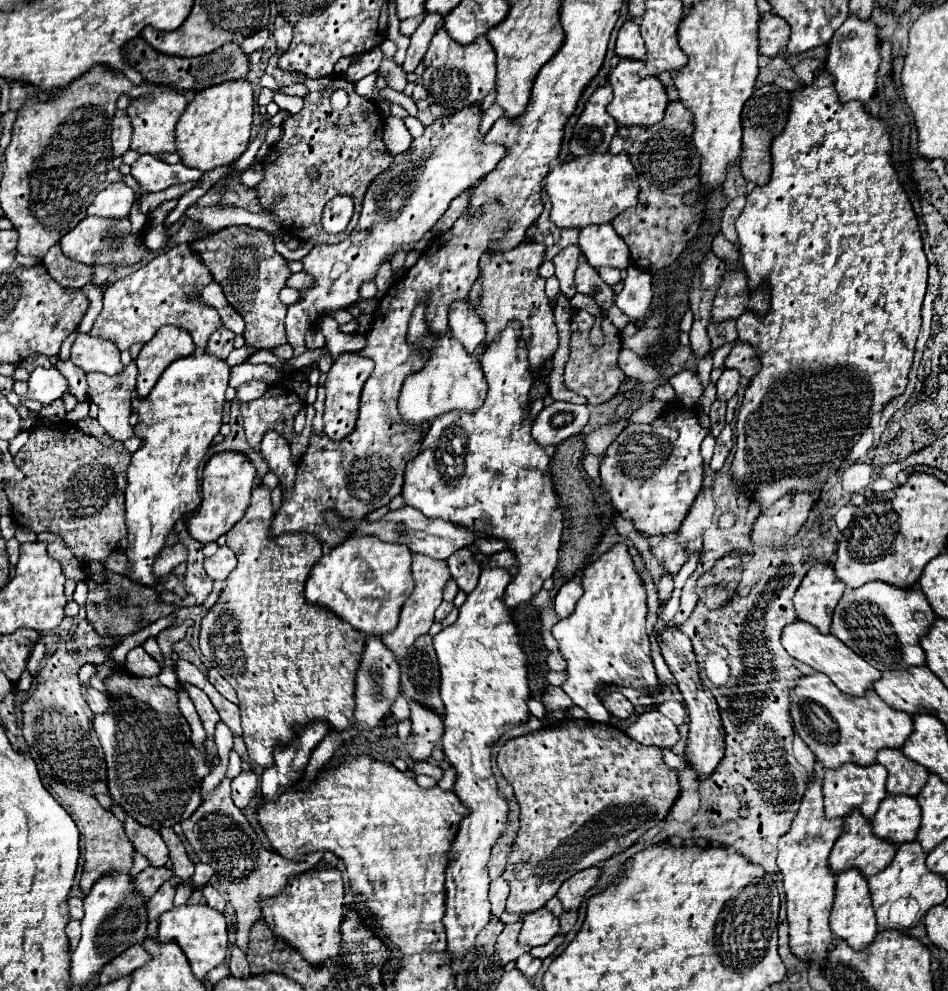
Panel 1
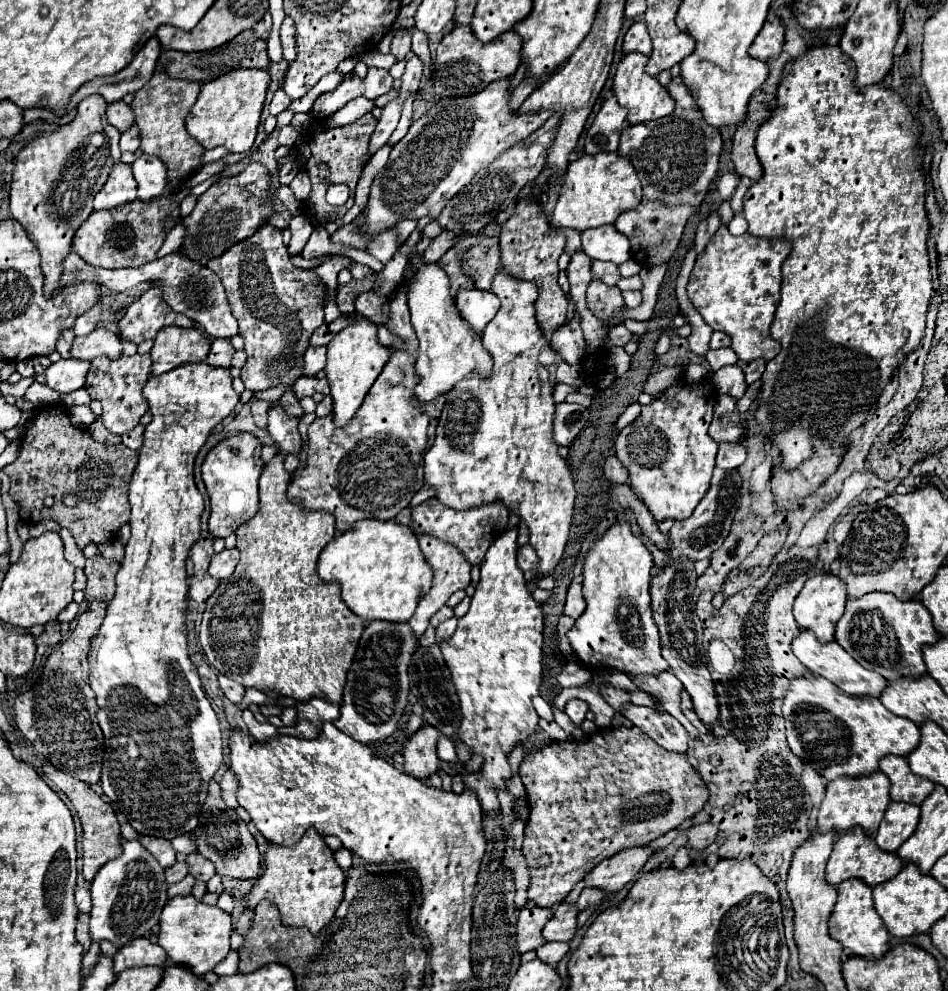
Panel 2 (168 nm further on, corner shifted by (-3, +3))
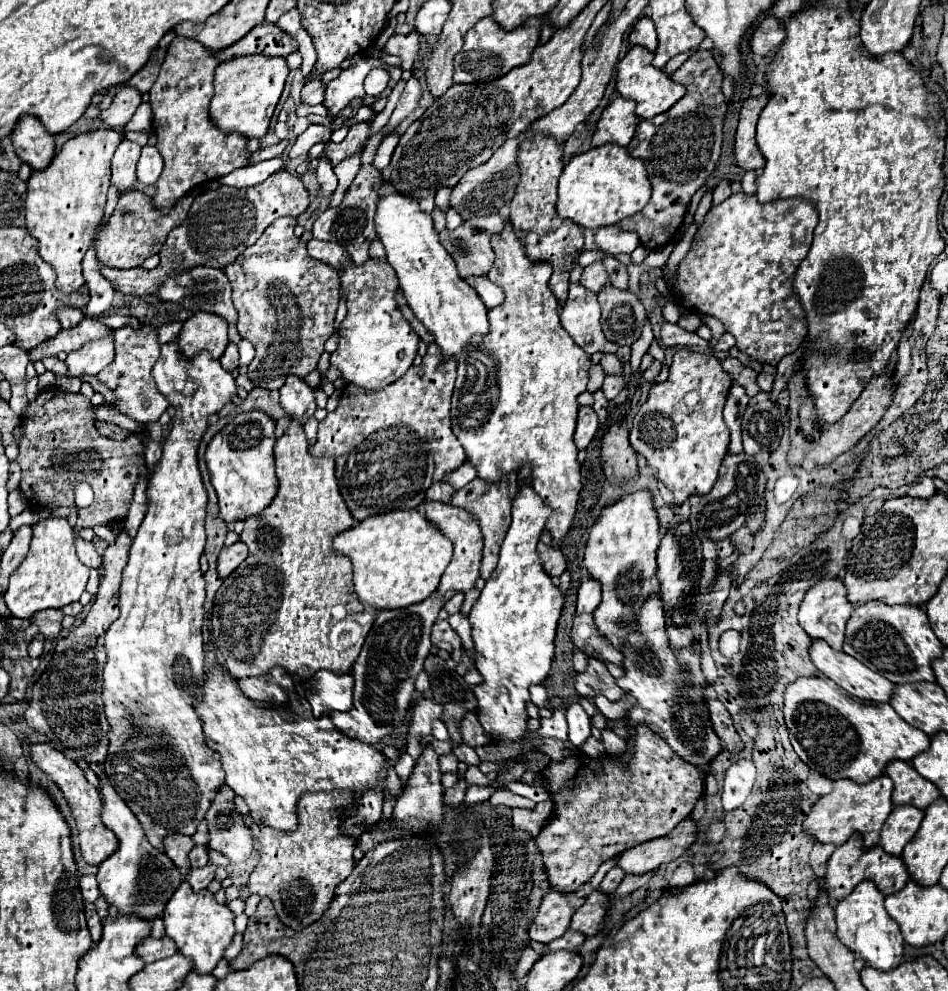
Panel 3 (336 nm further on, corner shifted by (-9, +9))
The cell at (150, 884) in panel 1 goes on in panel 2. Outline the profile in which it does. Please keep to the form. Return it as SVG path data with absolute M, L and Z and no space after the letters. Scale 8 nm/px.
M180 861L180 863L174 863L172 867L164 869L164 877L166 877L168 885L172 885L172 883L178 883L178 881L182 881L182 879L186 877L186 873L188 873L188 865L186 865L184 861Z

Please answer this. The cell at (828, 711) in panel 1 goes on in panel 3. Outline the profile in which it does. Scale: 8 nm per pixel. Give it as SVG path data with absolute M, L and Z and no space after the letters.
M798 677L784 691L784 719L788 725L790 741L796 755L820 775L836 781L836 779L852 779L854 783L868 783L884 773L884 767L894 761L912 761L918 753L926 751L930 745L930 737L920 729L904 723L904 719L888 705L888 703L864 703L850 697L842 687L838 687L832 679L820 677Z

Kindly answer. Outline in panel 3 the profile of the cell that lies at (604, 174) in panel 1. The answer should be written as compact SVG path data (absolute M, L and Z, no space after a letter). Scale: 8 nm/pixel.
M608 143L574 155L566 163L558 181L558 215L574 221L580 227L600 229L616 225L624 217L642 211L650 199L650 193L652 189L644 163L630 157L626 147Z

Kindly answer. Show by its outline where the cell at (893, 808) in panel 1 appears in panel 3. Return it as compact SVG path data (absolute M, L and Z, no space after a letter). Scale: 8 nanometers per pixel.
M912 805L894 807L892 813L888 815L886 823L882 825L880 847L890 855L900 857L904 845L916 835L922 819L924 819L922 809L916 809Z

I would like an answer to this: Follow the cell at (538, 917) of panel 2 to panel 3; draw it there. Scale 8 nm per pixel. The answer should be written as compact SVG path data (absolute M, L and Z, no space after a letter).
M550 891L542 903L540 909L528 929L530 939L540 941L540 943L550 943L558 939L568 927L574 911L584 903L584 897L578 897L576 893L560 893L560 891Z

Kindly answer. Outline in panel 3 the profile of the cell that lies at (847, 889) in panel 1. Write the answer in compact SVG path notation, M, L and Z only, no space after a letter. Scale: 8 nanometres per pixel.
M862 881L852 895L842 899L836 907L836 925L838 925L838 939L856 955L860 955L866 965L886 971L894 969L902 963L902 953L904 953L904 939L900 933L898 923L890 919L890 915L884 909L884 895L874 887L870 881Z

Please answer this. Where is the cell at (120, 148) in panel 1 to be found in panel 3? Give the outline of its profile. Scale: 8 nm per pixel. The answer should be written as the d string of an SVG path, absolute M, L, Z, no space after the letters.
M118 85L112 95L112 105L106 111L102 111L100 117L110 127L124 127L132 119L140 103L142 103L142 93L136 87Z

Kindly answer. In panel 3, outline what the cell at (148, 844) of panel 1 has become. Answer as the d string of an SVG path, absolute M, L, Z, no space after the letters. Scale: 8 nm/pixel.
M172 833L164 839L164 847L166 847L166 855L172 859L172 863L180 869L182 875L190 873L190 861L188 861L188 853L194 847L192 837L182 835L182 833Z

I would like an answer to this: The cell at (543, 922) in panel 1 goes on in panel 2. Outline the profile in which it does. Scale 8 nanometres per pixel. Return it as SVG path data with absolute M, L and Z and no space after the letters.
M568 903L556 905L552 921L544 925L542 937L546 941L570 941L576 933L576 915L578 915L578 909L574 905L568 905Z

